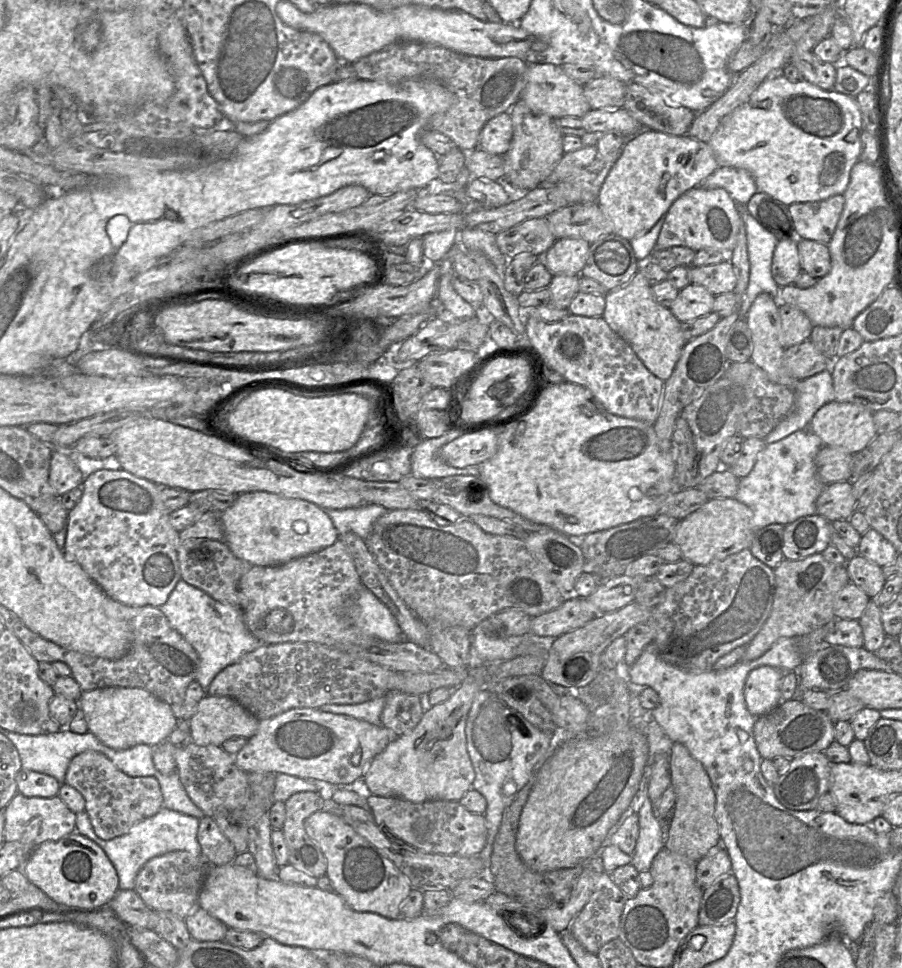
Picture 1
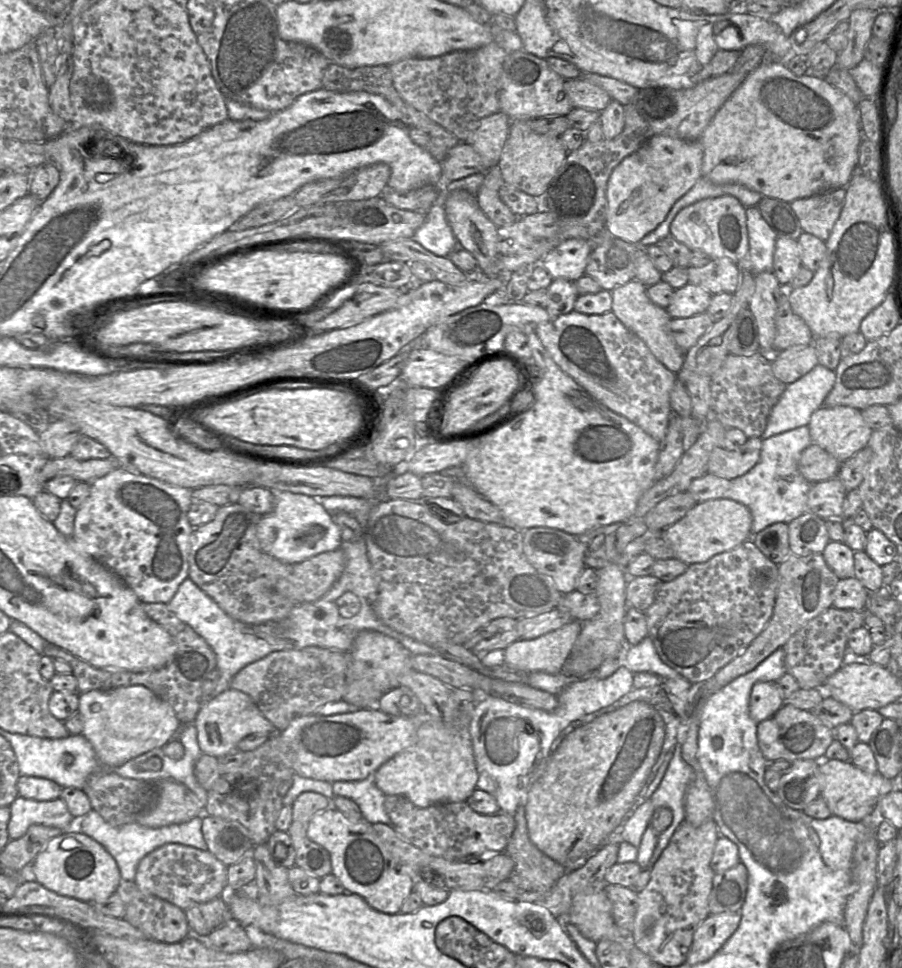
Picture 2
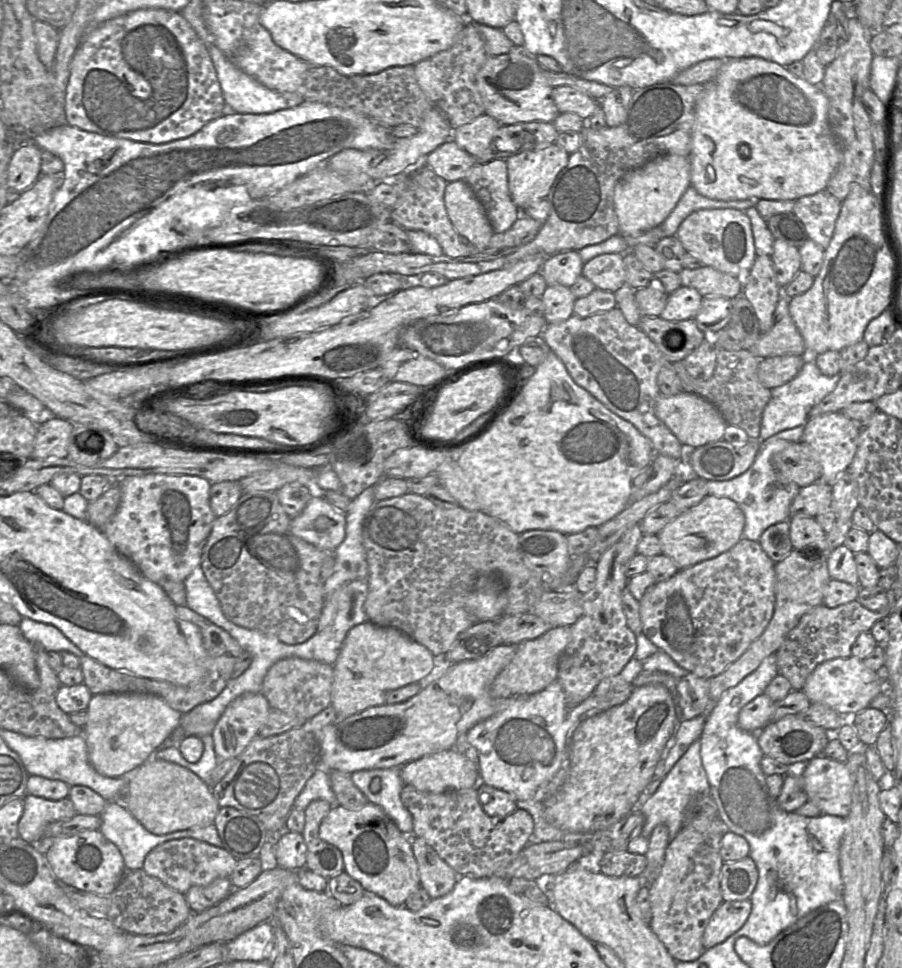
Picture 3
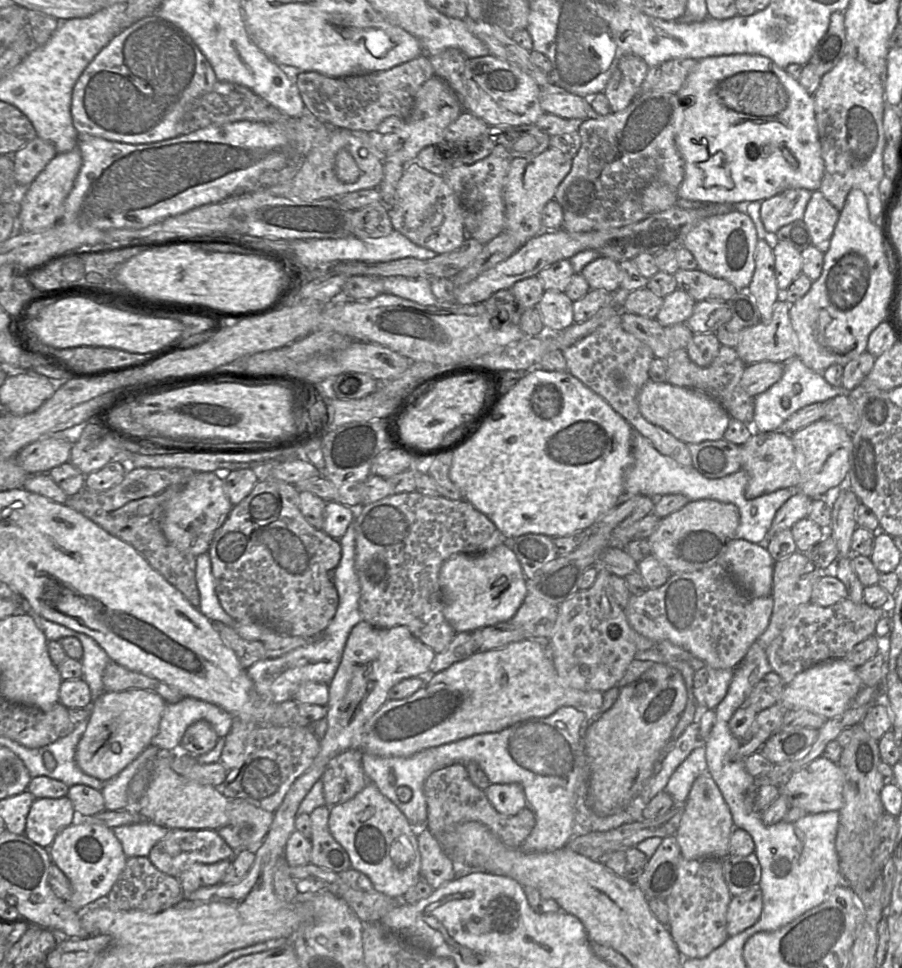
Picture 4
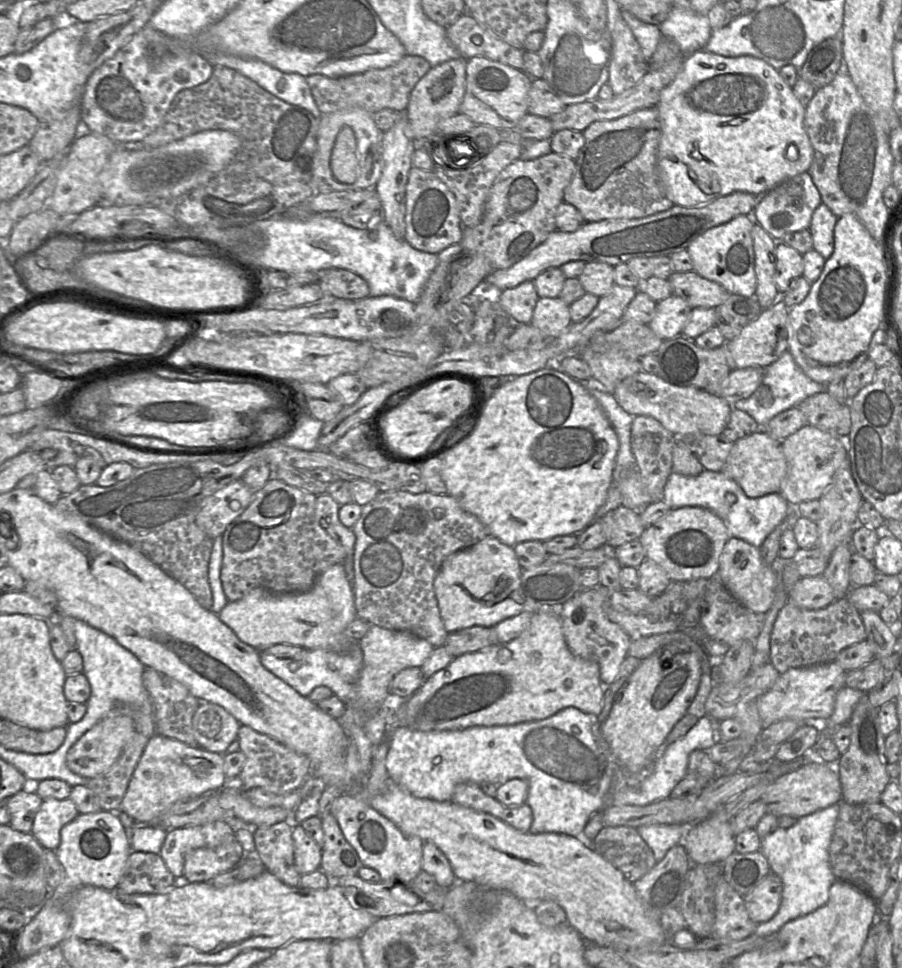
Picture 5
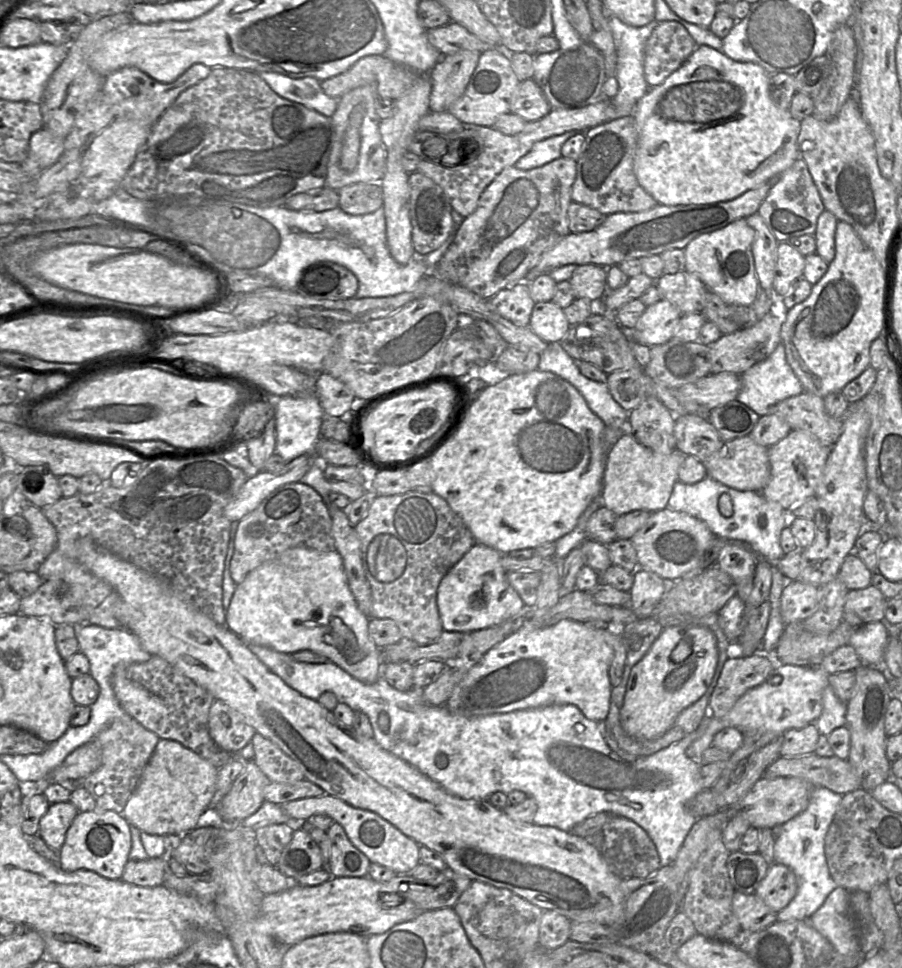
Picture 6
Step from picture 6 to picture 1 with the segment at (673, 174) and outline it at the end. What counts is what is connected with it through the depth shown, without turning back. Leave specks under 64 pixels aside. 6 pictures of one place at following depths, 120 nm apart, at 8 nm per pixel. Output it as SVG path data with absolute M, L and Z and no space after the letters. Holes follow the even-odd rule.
M780 74L773 78L767 78L764 80L745 103L741 104L725 116L710 138L708 145L714 153L718 166L745 169L753 177L758 191L764 192L789 206L792 203L797 202L822 201L845 192L850 181L852 167L860 160L861 132L861 112L854 97L836 92L834 90L823 90L803 79L798 82L791 82Z

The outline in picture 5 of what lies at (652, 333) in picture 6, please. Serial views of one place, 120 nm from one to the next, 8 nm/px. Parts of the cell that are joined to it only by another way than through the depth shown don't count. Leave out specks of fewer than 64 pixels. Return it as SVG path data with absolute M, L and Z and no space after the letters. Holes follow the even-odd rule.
M672 294L657 302L654 317L648 325L662 340L675 338L682 335L691 310L683 298Z

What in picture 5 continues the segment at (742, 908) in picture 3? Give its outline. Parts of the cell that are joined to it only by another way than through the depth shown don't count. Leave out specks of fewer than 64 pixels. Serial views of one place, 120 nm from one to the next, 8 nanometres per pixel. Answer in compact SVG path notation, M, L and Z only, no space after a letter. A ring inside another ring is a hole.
M769 873L751 892L743 896L749 918L757 924L770 920L779 909L781 897L781 879Z

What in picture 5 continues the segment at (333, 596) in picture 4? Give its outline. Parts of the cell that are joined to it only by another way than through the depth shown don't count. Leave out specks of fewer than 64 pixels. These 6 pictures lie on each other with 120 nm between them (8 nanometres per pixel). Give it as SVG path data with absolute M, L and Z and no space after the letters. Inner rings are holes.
M272 477L222 534L220 578L229 602L262 587L275 594L309 591L330 566L346 558L344 548L316 520L317 496Z

